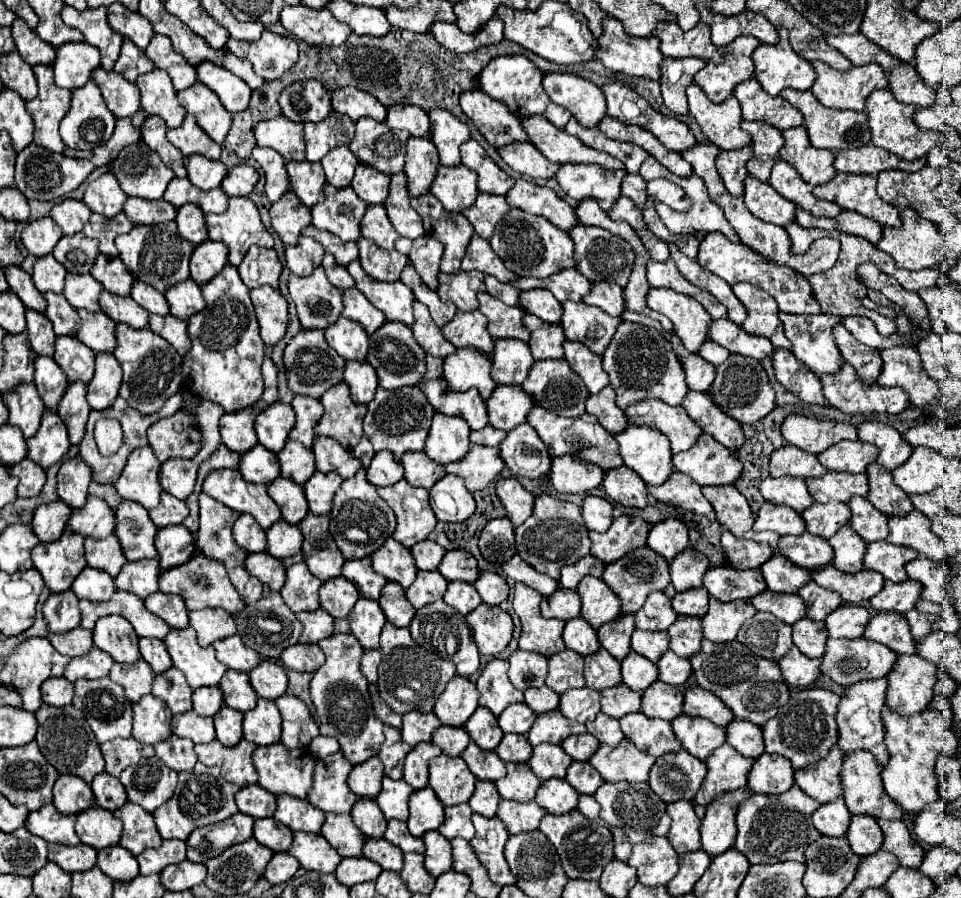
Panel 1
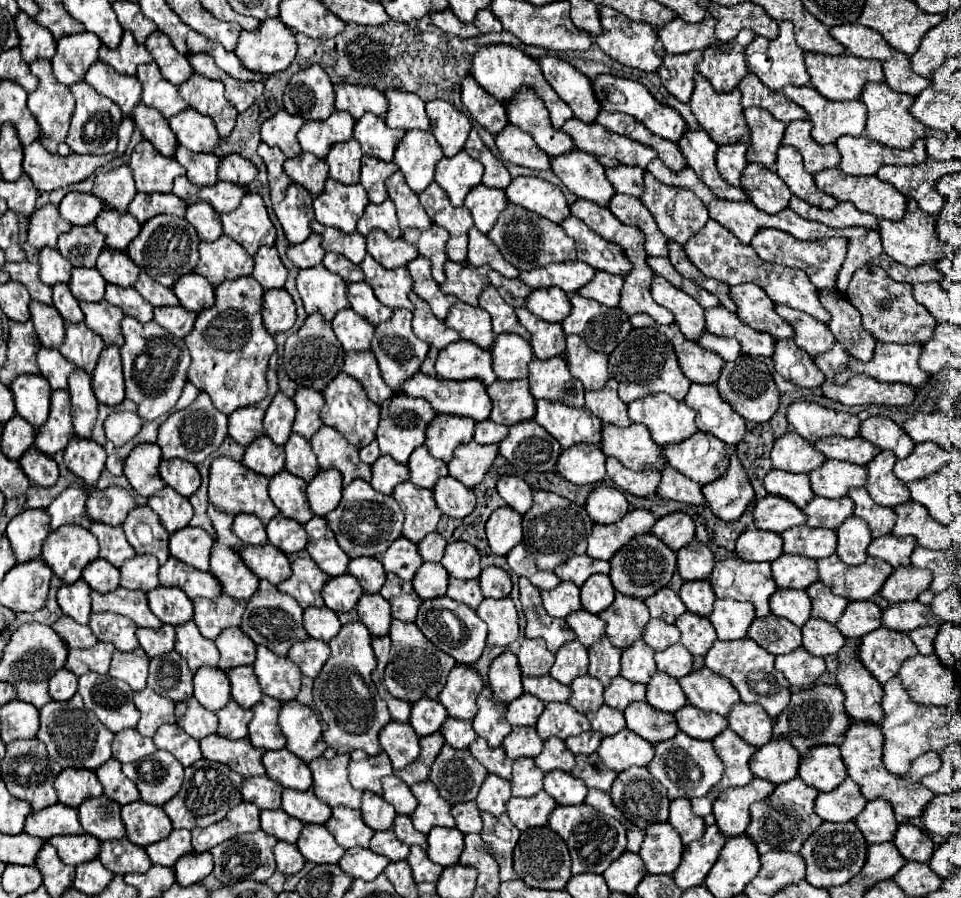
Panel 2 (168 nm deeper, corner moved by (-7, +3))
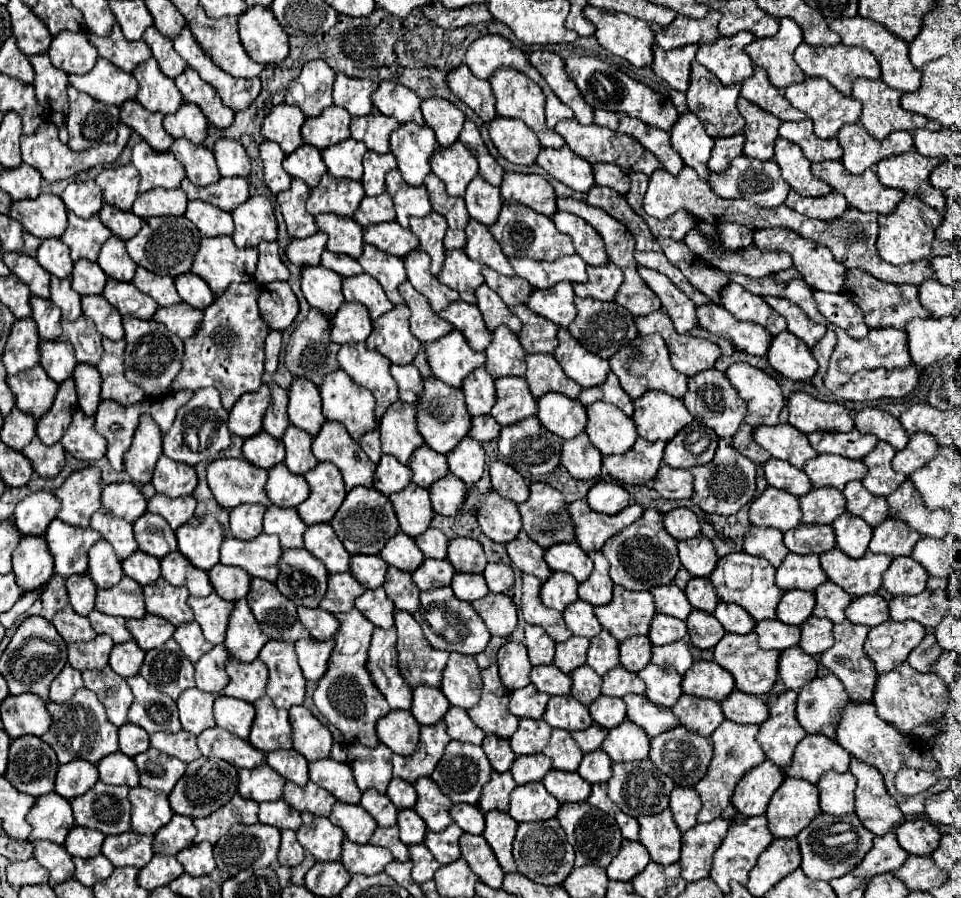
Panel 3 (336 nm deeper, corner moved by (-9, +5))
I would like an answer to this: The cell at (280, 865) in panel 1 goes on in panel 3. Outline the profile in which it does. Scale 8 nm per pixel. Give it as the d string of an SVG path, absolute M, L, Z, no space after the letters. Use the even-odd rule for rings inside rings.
M283 830L283 832L281 832L279 856L277 856L279 864L293 868L293 866L297 866L299 862L303 862L303 858L305 858L305 850L303 850L303 846L297 842L295 832L293 832L293 830Z

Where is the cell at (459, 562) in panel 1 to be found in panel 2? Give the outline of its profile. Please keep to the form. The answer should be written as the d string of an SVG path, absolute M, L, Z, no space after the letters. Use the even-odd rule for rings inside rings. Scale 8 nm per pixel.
M467 542L447 544L441 564L447 568L449 576L453 576L453 578L469 580L469 578L477 578L481 574L479 552Z

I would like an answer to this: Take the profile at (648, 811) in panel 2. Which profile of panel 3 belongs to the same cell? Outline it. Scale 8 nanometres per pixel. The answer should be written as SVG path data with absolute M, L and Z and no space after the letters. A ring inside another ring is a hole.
M649 758L639 762L615 762L613 764L613 776L607 782L609 786L609 798L629 816L651 816L659 814L669 806L669 794L675 788L675 782L665 776Z

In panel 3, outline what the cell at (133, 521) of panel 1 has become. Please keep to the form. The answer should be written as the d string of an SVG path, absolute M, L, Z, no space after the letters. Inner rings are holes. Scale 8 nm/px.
M145 512L135 524L135 540L139 544L139 550L155 556L155 558L163 558L169 552L177 550L177 540L175 540L175 532L171 530L171 526L167 526L167 522L151 512Z

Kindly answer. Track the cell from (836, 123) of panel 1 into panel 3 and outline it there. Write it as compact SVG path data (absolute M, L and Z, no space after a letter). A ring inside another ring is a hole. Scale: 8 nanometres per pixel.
M805 78L801 84L791 84L789 88L785 88L783 96L789 100L791 106L795 106L797 110L805 112L813 120L813 124L815 124L815 136L817 138L833 138L833 136L837 136L837 132L839 132L839 128L843 124L855 124L855 122L859 122L861 102L855 100L855 98L851 98L851 96L839 94L823 78Z

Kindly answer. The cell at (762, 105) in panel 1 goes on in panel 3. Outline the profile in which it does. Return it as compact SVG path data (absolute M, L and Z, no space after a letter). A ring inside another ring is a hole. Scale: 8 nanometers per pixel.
M755 68L755 74L741 82L741 96L757 104L761 110L777 116L779 120L803 120L805 114L797 108L793 108L779 88L775 88L767 72L763 68Z

